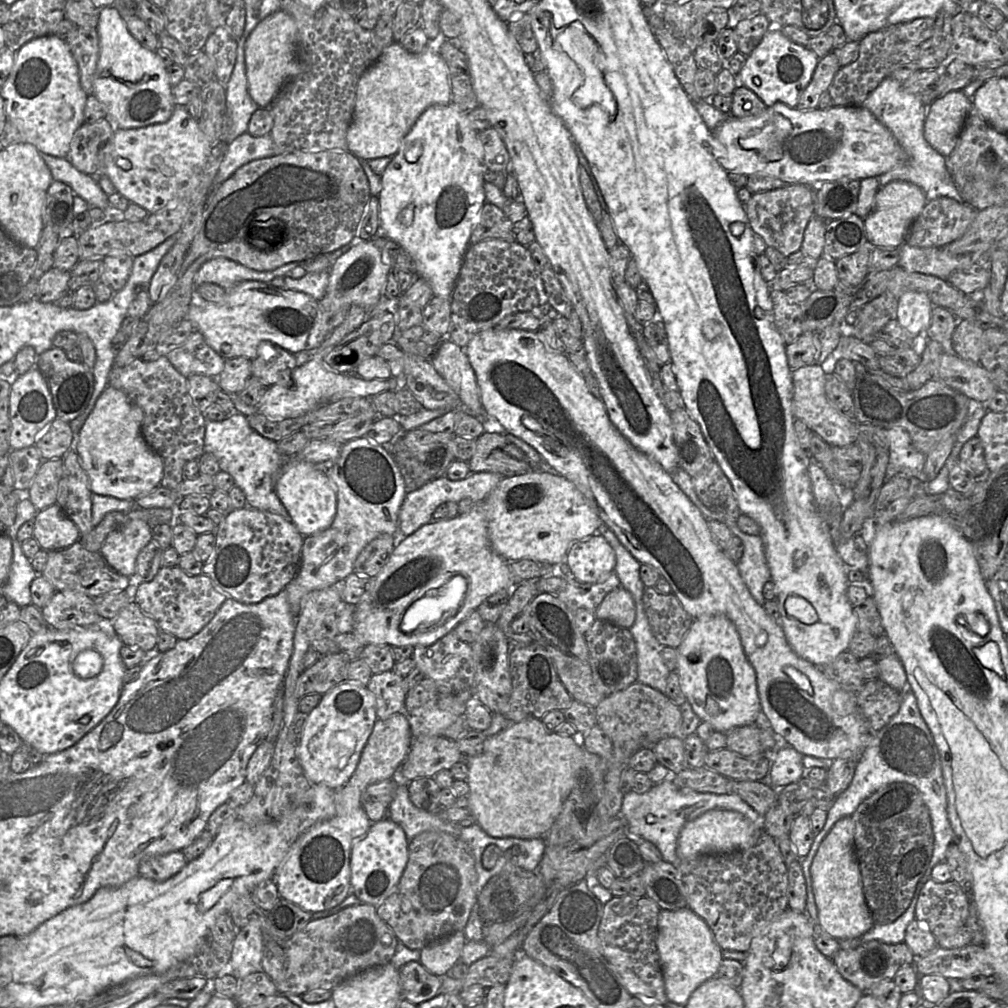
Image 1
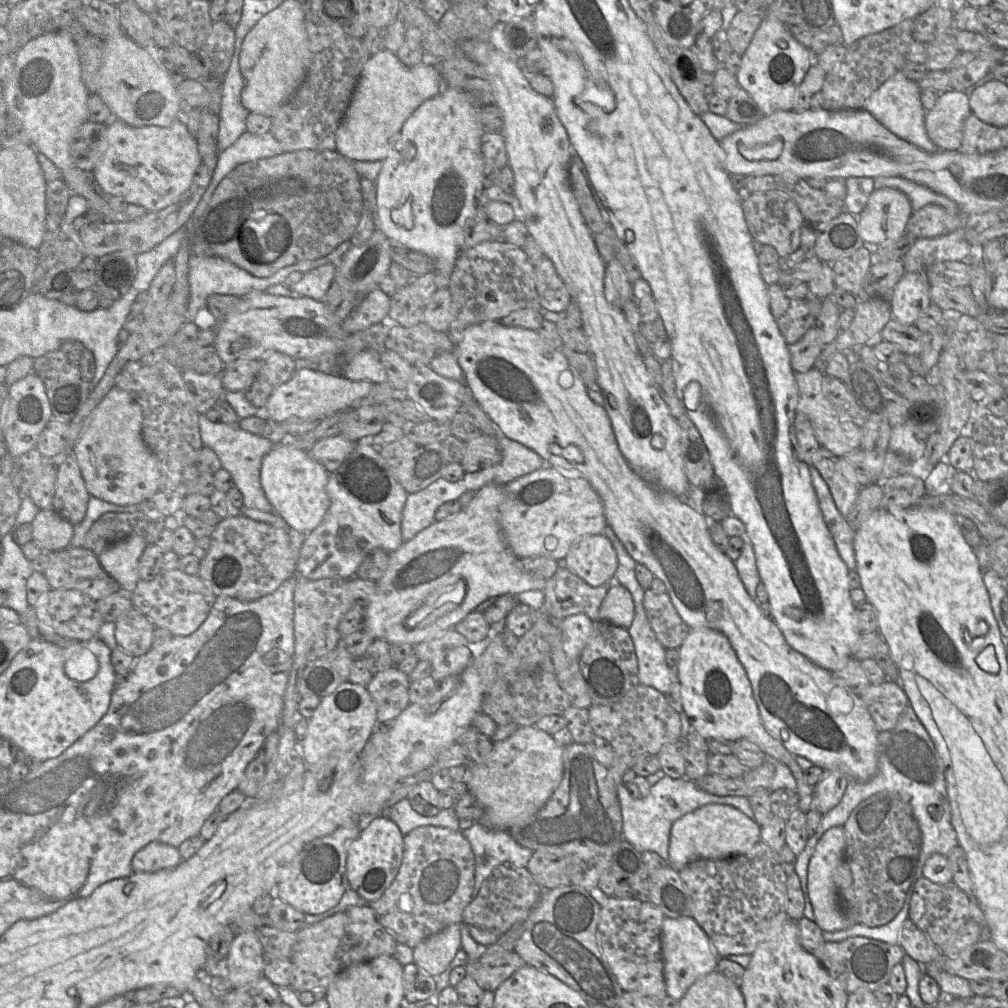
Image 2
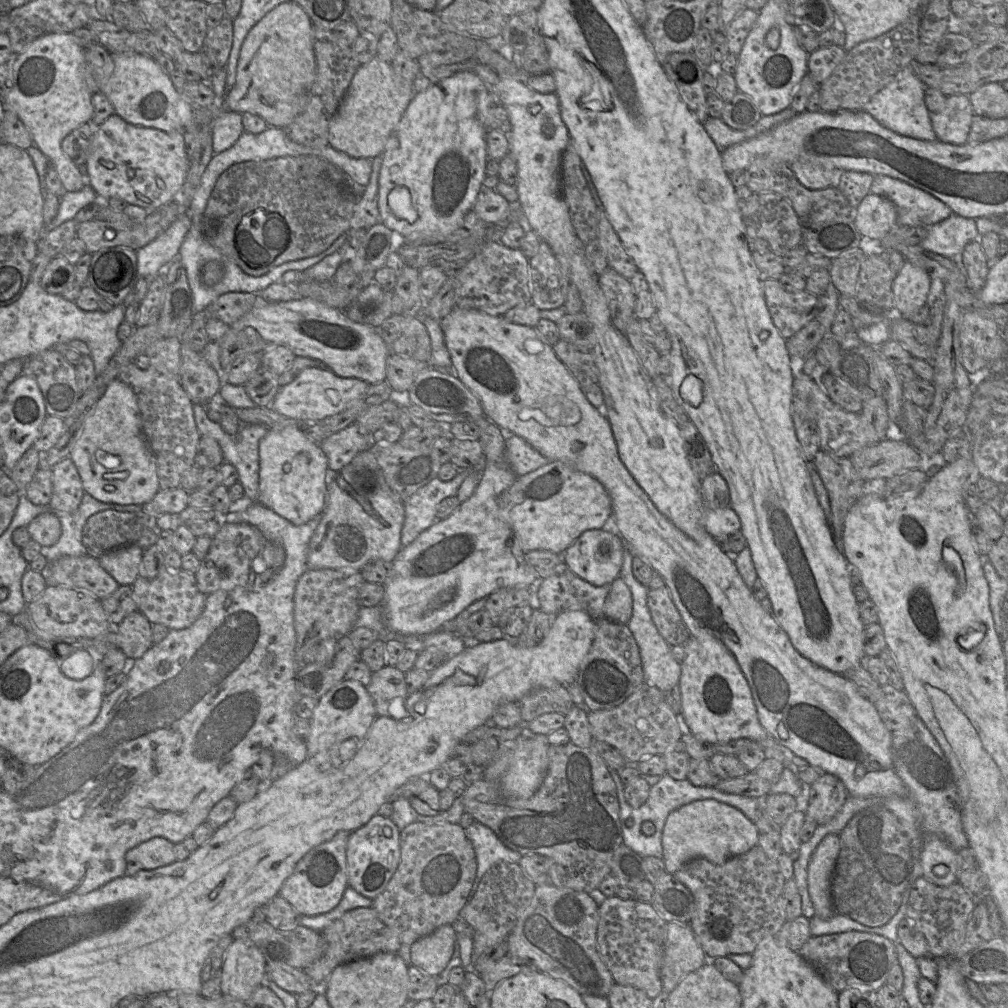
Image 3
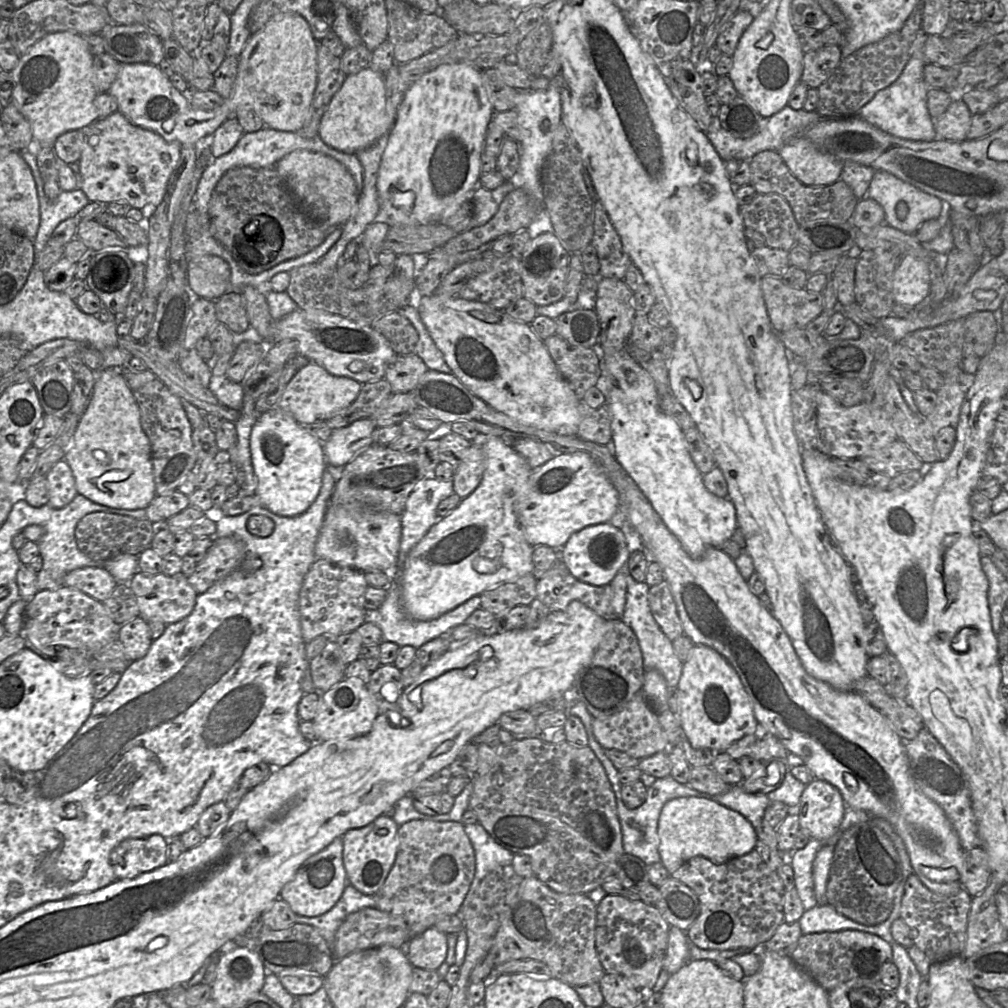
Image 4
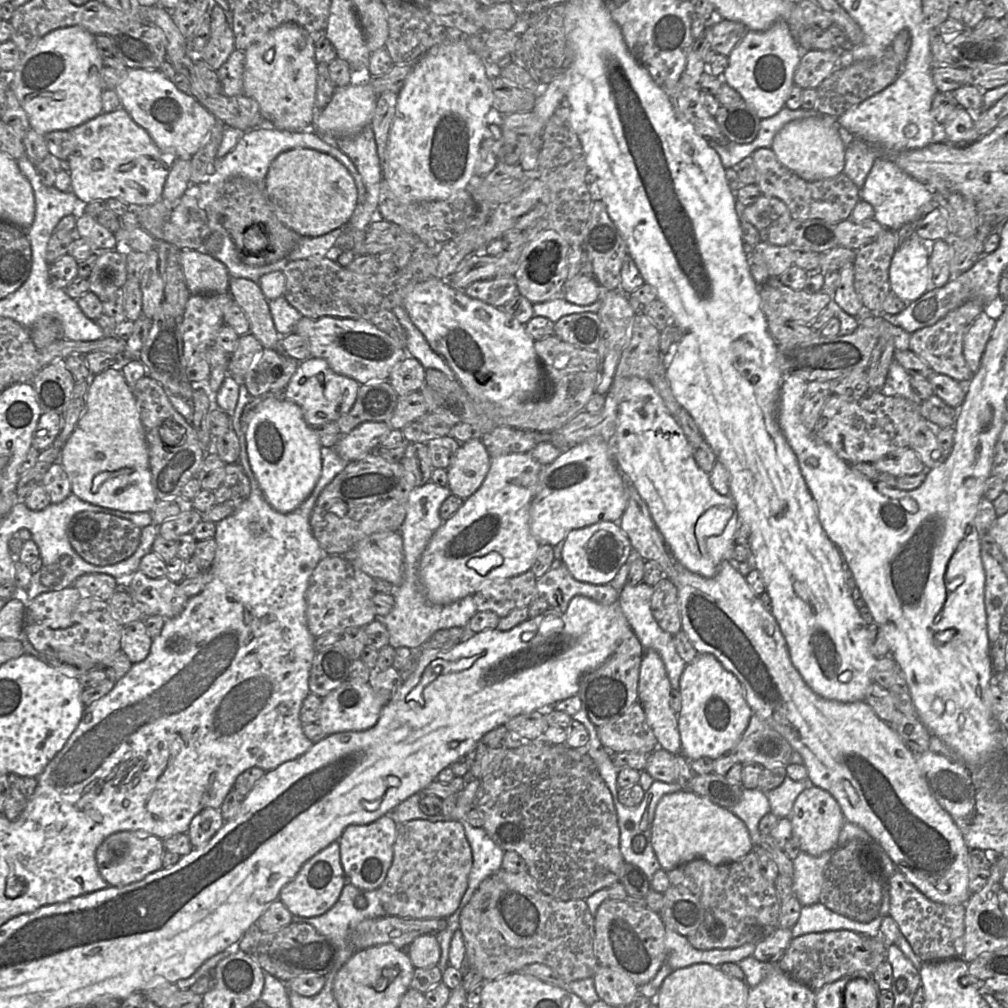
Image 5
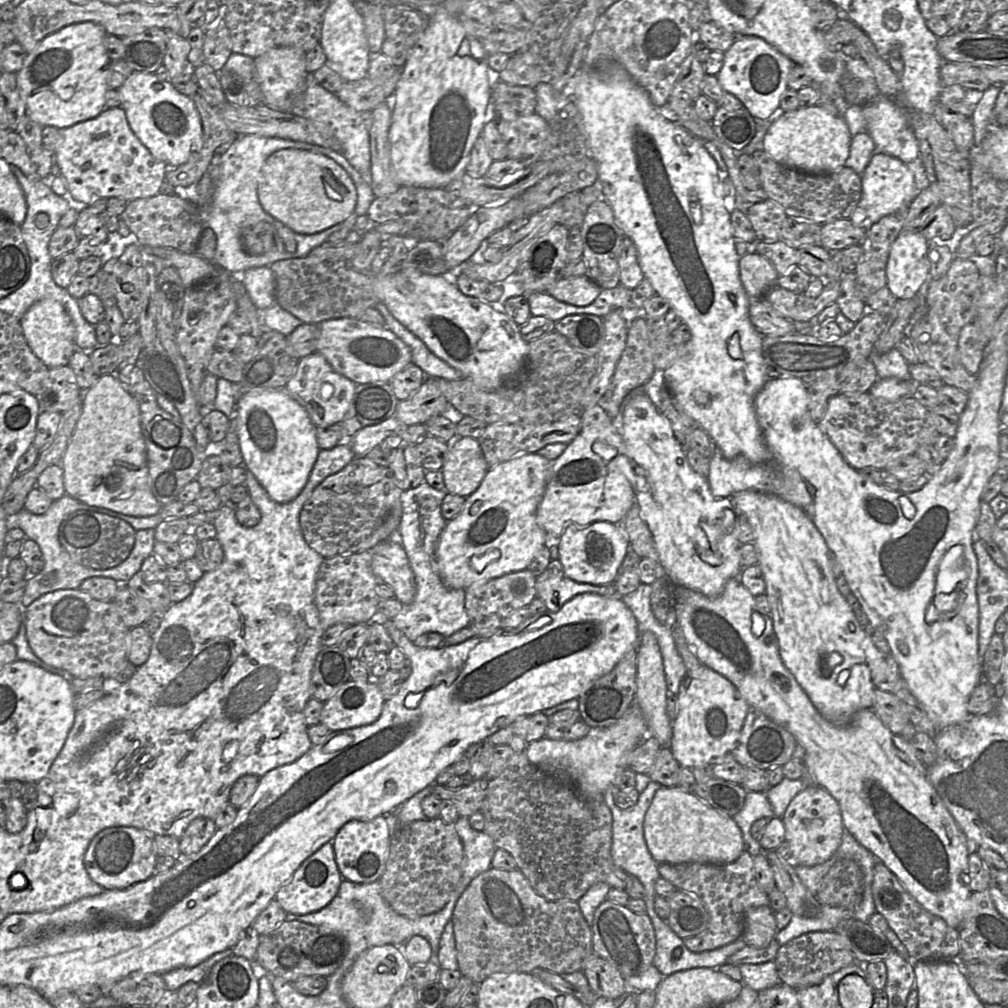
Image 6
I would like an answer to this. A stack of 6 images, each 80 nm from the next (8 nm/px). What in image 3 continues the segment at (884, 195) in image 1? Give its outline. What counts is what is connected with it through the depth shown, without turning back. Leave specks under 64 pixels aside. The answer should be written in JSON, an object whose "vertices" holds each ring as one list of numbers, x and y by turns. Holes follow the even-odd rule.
{"vertices":[[869,193,855,208,853,219,862,237,882,240,897,224,897,208,891,200]]}

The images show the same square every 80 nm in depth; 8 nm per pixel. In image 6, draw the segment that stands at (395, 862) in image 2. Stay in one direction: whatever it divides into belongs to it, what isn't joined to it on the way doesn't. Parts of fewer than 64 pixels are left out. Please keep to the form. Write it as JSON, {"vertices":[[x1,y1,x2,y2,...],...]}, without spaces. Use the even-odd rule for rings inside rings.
{"vertices":[[380,815,370,821,346,822,332,841,335,861,343,879,356,883,377,881,385,870,391,836,400,825,395,815]]}

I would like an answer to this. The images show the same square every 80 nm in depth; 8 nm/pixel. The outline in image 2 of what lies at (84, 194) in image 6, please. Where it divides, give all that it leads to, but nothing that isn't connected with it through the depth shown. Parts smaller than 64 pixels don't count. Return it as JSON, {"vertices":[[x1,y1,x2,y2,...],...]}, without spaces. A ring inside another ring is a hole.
{"vertices":[[112,118,107,123,106,138,108,147,92,172,93,179,106,196,123,197,129,204,142,206,146,211,158,211,176,202,190,187,201,163,197,143,180,119,167,127,160,127,131,126]]}

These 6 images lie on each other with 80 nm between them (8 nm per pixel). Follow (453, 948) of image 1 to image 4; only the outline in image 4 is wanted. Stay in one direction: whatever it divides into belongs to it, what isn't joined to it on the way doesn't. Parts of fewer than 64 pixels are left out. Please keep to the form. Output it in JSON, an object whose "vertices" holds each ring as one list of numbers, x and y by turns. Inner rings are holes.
{"vertices":[[435,927,410,939,408,959,413,967,437,970,447,955,447,937]]}

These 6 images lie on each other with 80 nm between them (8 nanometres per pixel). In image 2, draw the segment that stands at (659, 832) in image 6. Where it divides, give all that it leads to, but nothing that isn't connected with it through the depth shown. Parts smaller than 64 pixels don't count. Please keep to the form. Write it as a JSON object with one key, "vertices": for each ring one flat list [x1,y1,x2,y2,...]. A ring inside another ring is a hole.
{"vertices":[[707,804,677,819,670,831,668,865,679,872,696,859,722,860,744,854,761,840,755,820,730,805]]}

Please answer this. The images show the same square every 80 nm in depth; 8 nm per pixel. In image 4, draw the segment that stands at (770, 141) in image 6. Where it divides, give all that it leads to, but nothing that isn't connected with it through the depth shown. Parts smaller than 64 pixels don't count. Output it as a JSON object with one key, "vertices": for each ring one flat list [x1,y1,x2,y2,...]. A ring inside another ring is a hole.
{"vertices":[[804,136,790,140,778,153,790,172,806,186,831,185,840,179,843,162,820,151]]}

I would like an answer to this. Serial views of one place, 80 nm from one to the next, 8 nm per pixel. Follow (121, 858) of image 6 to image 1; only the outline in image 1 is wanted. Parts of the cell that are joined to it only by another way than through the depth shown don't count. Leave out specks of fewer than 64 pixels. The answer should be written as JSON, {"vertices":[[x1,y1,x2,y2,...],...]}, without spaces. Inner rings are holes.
{"vertices":[[182,851,146,856,138,866,139,875,154,881,165,881,177,874,188,862]]}

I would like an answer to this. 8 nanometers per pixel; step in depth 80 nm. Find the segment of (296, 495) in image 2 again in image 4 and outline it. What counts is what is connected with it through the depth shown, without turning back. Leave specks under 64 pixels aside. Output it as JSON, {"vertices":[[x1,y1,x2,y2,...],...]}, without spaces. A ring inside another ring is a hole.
{"vertices":[[279,407,260,415,250,435,252,466,258,481,252,496,227,500,219,510,222,515,236,516,253,507,263,506,279,516,294,517,304,513,317,498,328,464,323,445]]}

